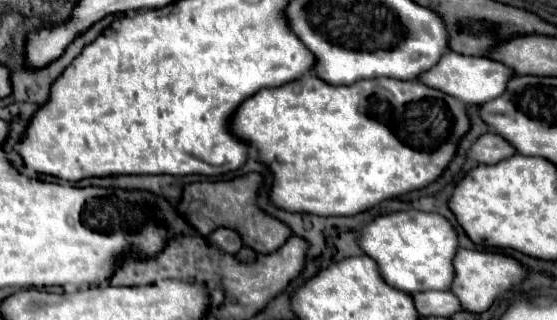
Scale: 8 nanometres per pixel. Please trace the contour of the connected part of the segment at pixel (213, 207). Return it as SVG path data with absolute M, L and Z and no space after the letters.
M245 174L233 180L221 180L221 182L185 184L183 196L179 200L179 212L183 212L187 220L191 220L191 226L195 228L197 234L209 236L213 230L223 226L223 228L235 230L241 236L243 246L253 248L257 254L275 252L291 236L291 230L283 222L267 216L257 208L255 200L257 200L259 184L261 184L259 174Z

